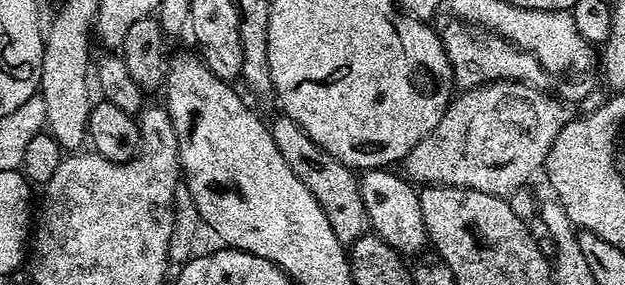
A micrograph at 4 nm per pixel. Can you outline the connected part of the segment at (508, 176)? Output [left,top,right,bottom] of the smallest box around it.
[403,82,563,196]

